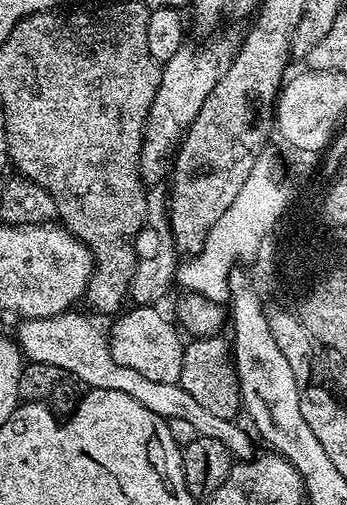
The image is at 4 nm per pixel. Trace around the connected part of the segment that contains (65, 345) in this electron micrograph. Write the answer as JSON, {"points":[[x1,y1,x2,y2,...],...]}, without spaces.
{"points":[[69,310,51,316,50,318,21,319,20,338,18,345,23,355,33,364,45,364,46,366,58,366,72,375,73,381,80,380,89,389,101,388,102,390,122,390,122,394,130,394,134,402,142,402,146,410,154,410,164,420,170,418,186,418,191,422,198,436,206,438,218,438,227,446,237,461,243,462,252,459,254,449,252,440,239,428,236,420,217,418,210,410,206,410,186,390,182,390,180,383,154,382,138,374,138,370,130,370,130,366,122,366,114,362,112,352,108,348,108,337,91,320,91,315,83,316,80,310]]}

